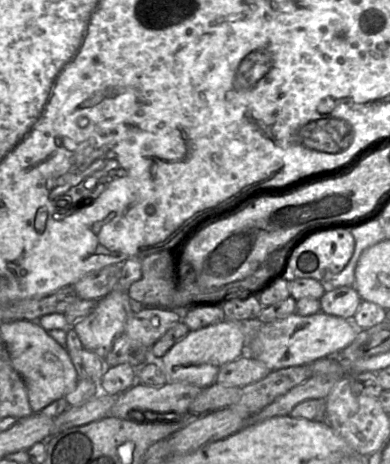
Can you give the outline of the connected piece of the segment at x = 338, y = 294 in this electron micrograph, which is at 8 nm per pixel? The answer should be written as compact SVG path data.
M342 286L326 291L319 299L321 311L328 315L352 319L362 301L354 286Z

